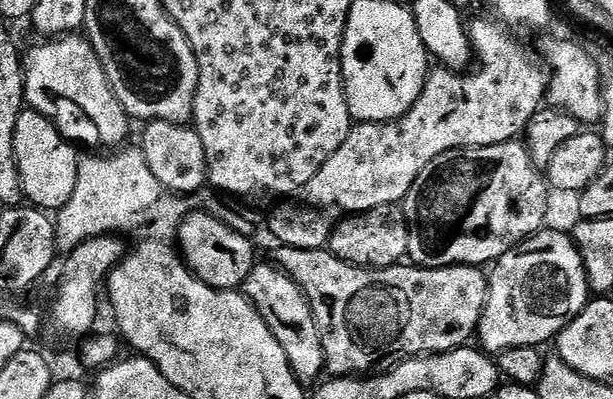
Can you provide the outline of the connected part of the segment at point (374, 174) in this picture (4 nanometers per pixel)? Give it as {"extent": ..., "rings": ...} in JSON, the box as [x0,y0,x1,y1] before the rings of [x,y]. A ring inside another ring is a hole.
{"extent":[268,21,548,249],"rings":[[[476,21],[470,25],[471,41],[478,54],[478,65],[480,70],[477,73],[473,71],[452,72],[443,67],[436,67],[431,70],[428,82],[424,85],[422,95],[418,99],[418,103],[414,103],[414,107],[406,115],[402,115],[393,121],[370,121],[367,123],[353,124],[352,130],[346,135],[346,143],[342,143],[342,147],[338,147],[338,151],[334,151],[334,155],[330,155],[330,159],[326,159],[326,163],[322,163],[322,167],[318,171],[318,175],[314,175],[314,179],[310,179],[310,183],[306,183],[306,187],[302,187],[297,193],[293,193],[291,197],[281,200],[280,205],[272,213],[272,218],[268,221],[268,229],[277,238],[275,239],[281,245],[289,245],[295,249],[323,249],[327,246],[330,235],[334,231],[337,223],[344,220],[345,217],[351,217],[354,213],[365,213],[371,209],[377,209],[383,205],[400,205],[404,196],[410,191],[410,187],[414,187],[414,179],[418,179],[418,175],[422,175],[422,167],[426,167],[426,163],[430,163],[434,159],[438,159],[438,155],[442,155],[451,149],[473,149],[474,147],[490,147],[498,143],[506,143],[507,141],[517,140],[528,128],[528,124],[537,112],[539,112],[546,101],[548,91],[548,79],[545,70],[532,62],[532,57],[528,54],[528,49],[520,41],[515,41],[502,26],[496,21]]]}

